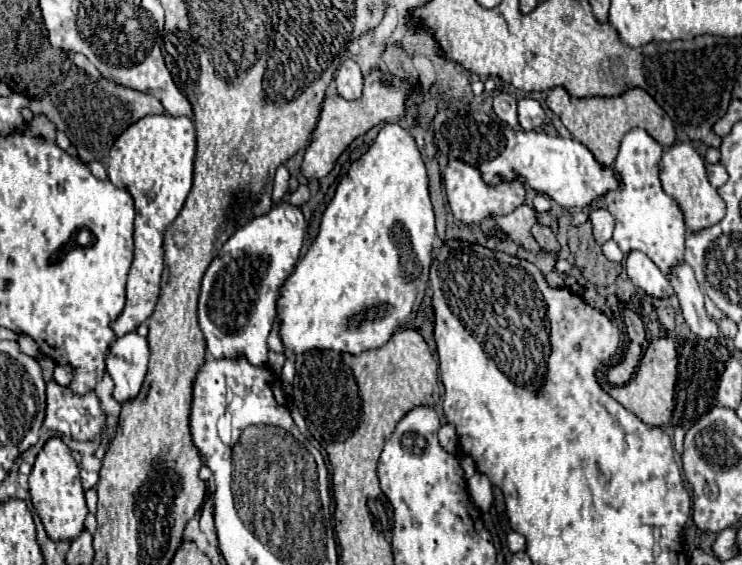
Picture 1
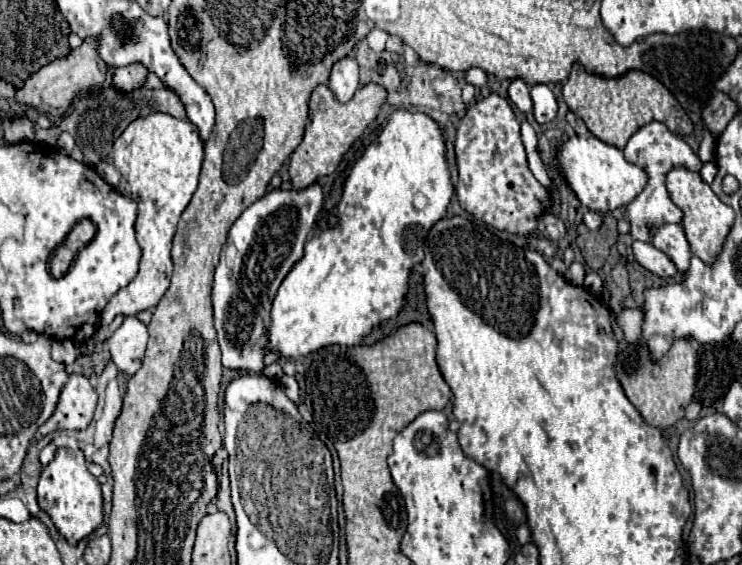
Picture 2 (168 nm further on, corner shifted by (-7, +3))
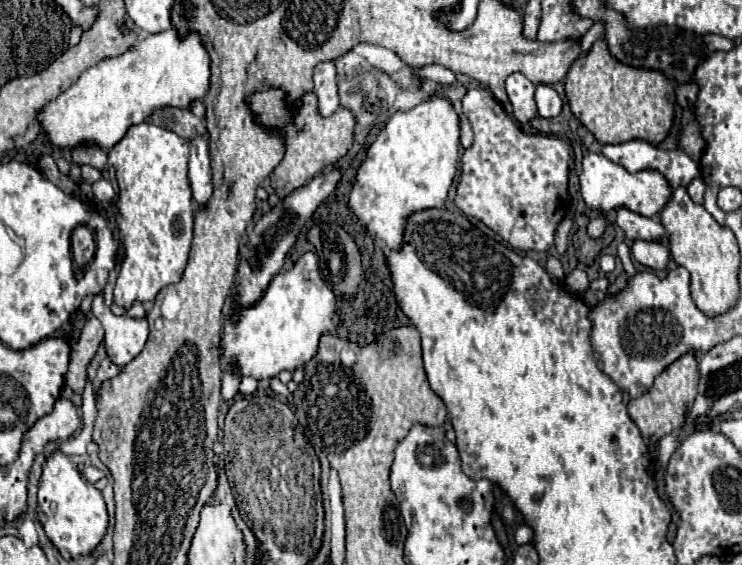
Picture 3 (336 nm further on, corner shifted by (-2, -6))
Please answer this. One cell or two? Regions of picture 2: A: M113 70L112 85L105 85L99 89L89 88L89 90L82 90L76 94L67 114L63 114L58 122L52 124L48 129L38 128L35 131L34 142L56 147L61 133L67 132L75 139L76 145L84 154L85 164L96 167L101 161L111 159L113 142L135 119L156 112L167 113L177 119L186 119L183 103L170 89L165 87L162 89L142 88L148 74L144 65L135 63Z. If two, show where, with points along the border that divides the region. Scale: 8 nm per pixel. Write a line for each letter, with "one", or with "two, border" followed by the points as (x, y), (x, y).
A: two, border (112, 85), (123, 91), (130, 91), (137, 87), (141, 88)

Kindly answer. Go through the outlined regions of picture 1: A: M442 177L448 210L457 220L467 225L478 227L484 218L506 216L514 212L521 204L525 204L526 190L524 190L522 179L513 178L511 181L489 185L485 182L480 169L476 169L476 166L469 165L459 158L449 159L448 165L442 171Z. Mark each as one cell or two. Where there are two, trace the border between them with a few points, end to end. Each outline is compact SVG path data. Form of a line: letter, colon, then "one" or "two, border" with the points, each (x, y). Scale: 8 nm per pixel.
A: one

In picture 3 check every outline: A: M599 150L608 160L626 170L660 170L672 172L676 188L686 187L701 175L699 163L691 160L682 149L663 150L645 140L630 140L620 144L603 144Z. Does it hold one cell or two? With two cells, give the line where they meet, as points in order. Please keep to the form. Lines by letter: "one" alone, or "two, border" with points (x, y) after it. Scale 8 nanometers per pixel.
A: one

